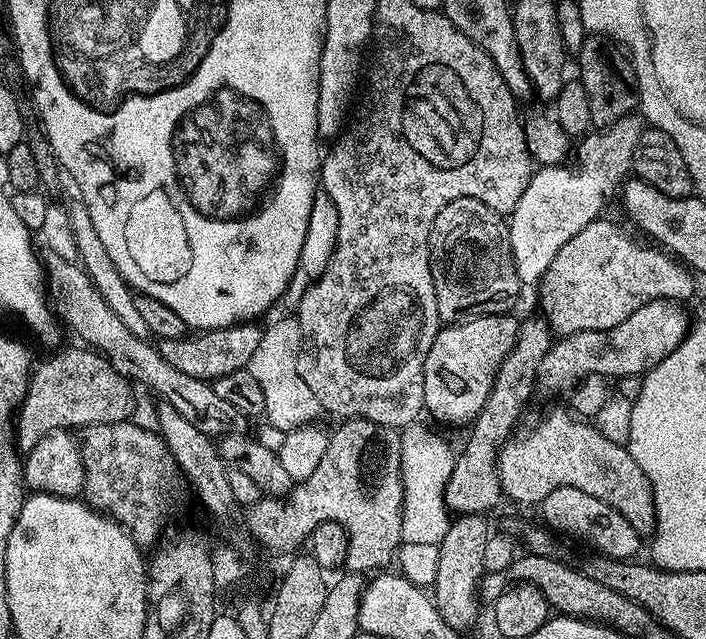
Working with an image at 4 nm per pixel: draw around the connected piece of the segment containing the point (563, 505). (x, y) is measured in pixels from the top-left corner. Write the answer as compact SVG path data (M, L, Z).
M554 490L554 494L550 494L538 505L538 512L544 515L543 523L553 533L565 532L568 536L577 536L601 556L611 556L614 560L632 560L640 548L637 525L627 523L619 508L603 504L598 498L590 498L590 494L582 494L582 490Z

